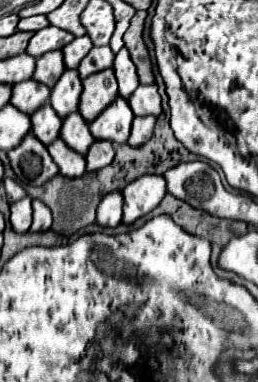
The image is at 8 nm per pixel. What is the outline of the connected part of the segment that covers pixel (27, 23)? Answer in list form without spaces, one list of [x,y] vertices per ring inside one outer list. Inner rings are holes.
[[[31,16],[31,18],[21,18],[19,24],[17,24],[17,30],[21,30],[21,32],[25,32],[25,30],[37,32],[37,30],[41,30],[45,26],[49,26],[47,16]]]

